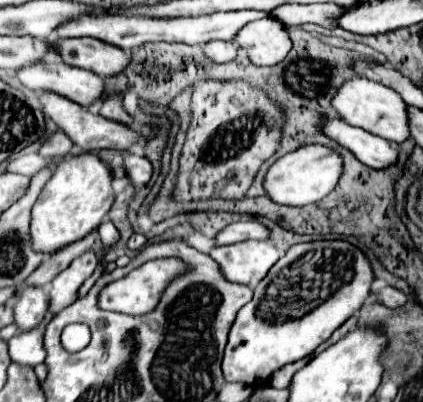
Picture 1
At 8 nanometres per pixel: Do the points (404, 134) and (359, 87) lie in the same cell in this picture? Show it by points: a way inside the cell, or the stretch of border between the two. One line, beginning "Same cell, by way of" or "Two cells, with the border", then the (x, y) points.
Same cell, by way of (400, 126)

